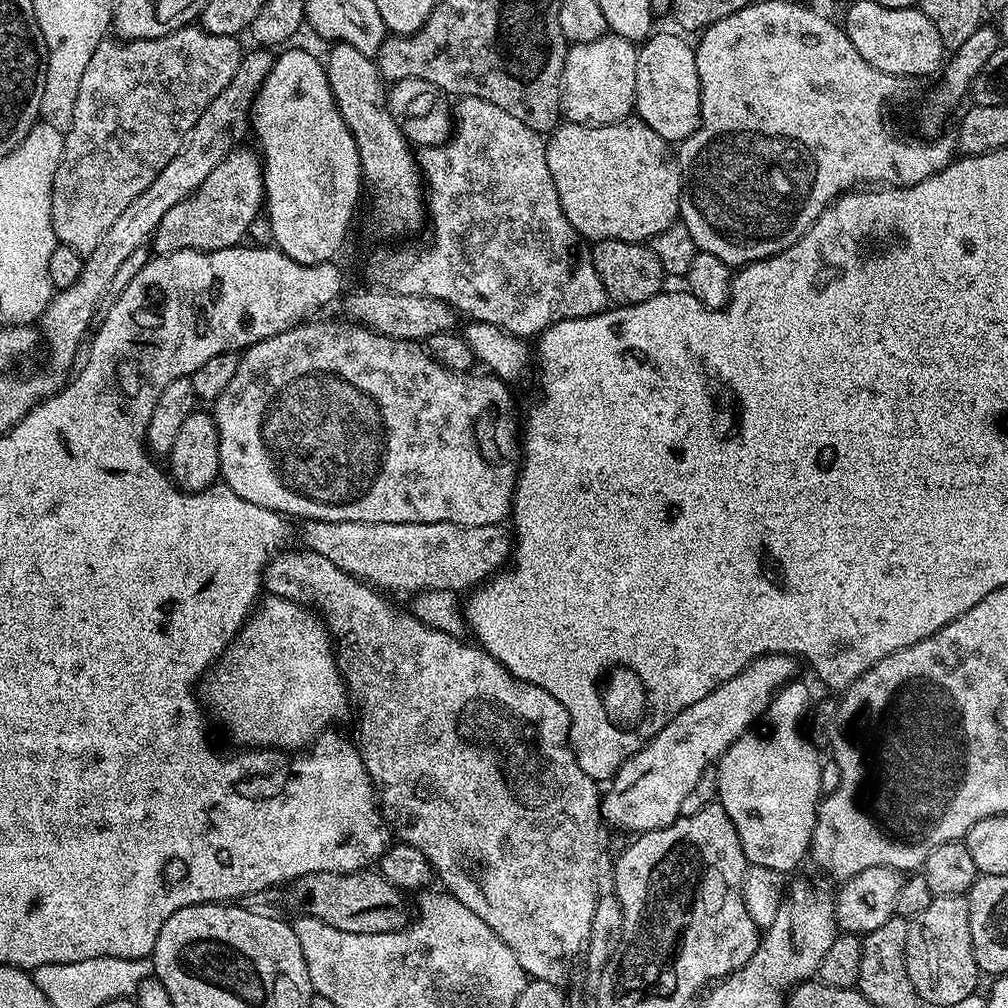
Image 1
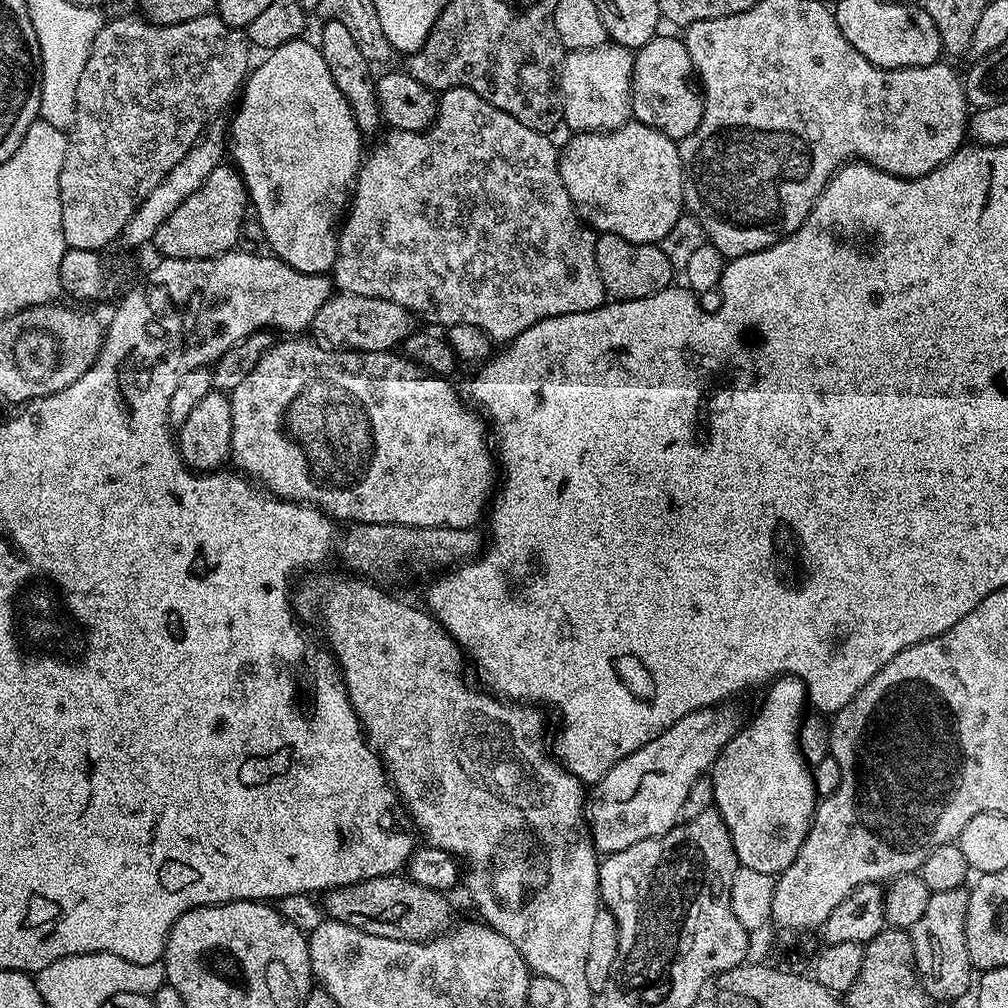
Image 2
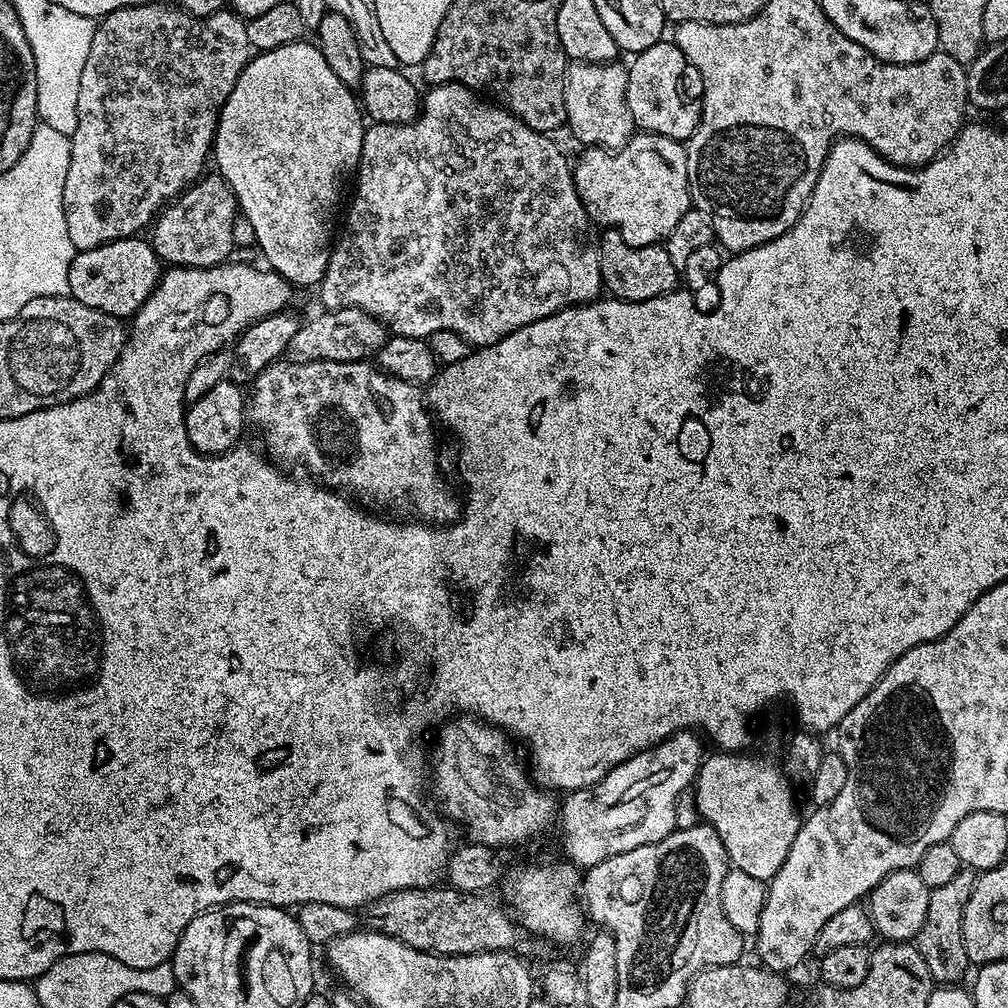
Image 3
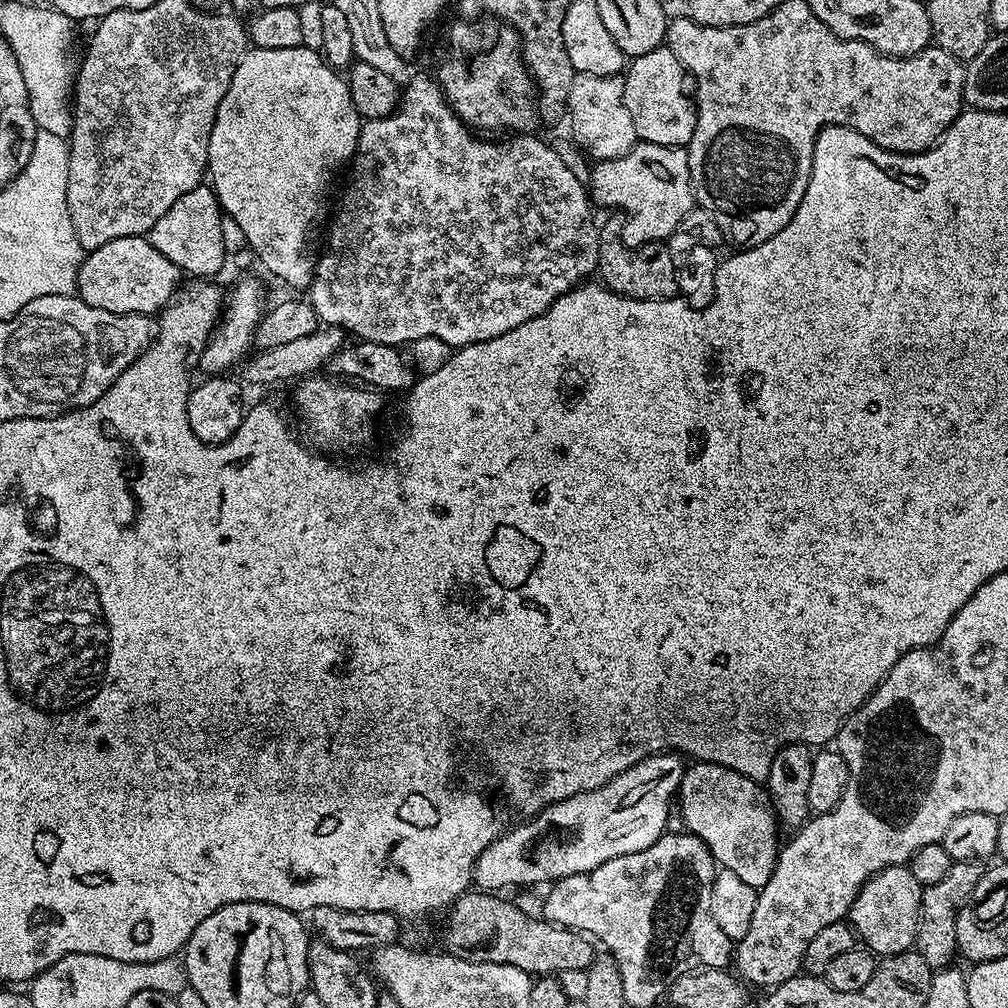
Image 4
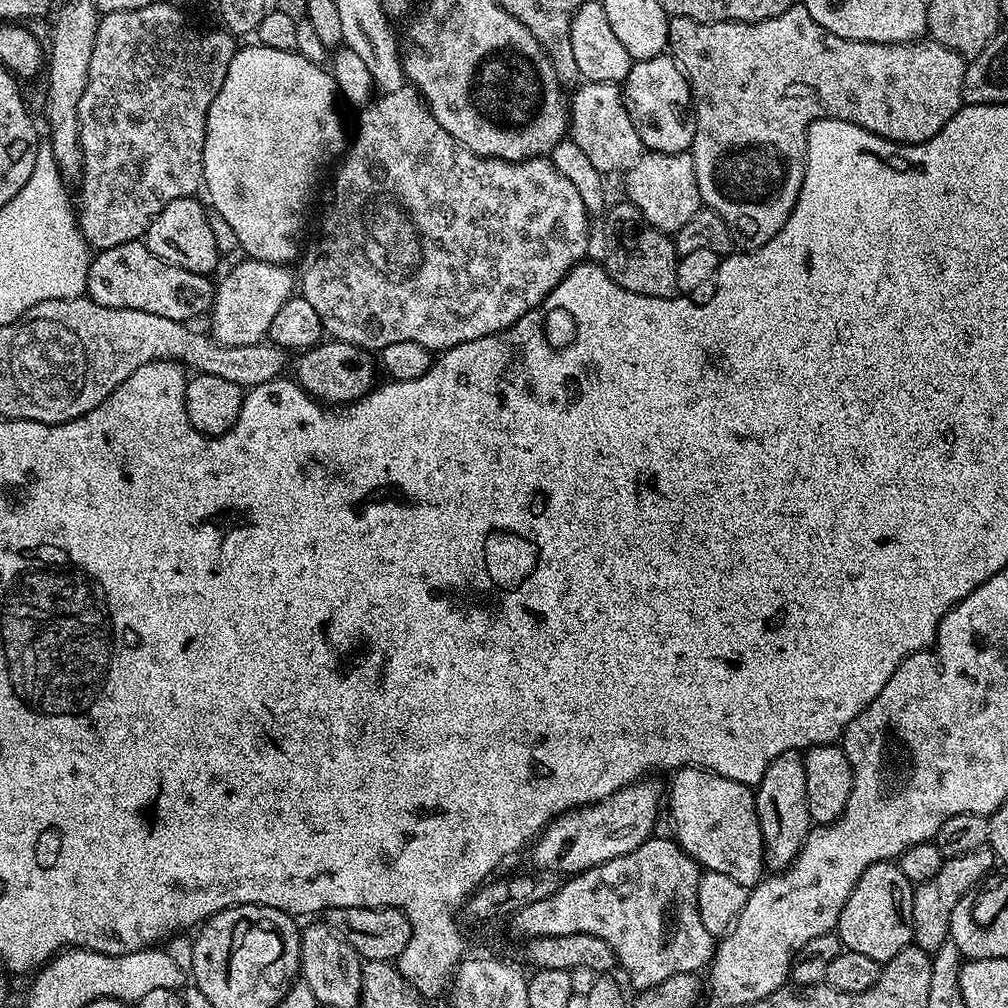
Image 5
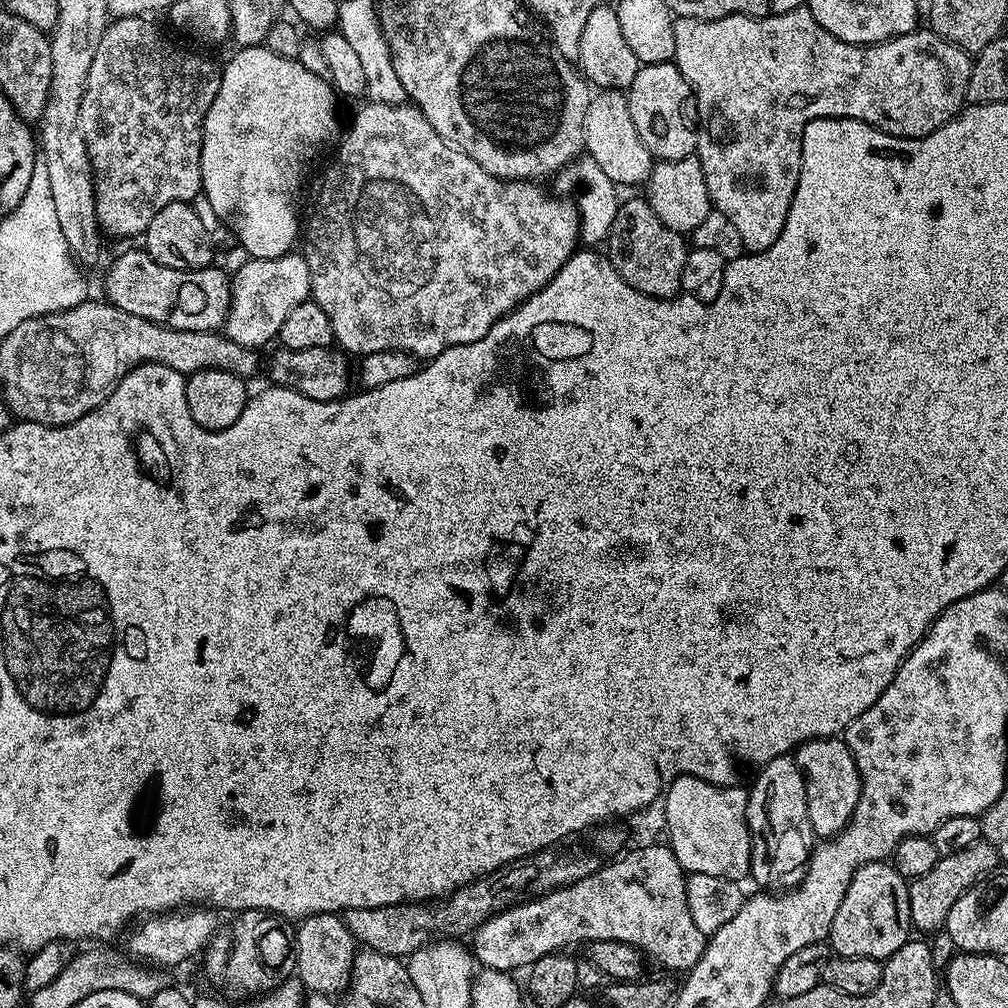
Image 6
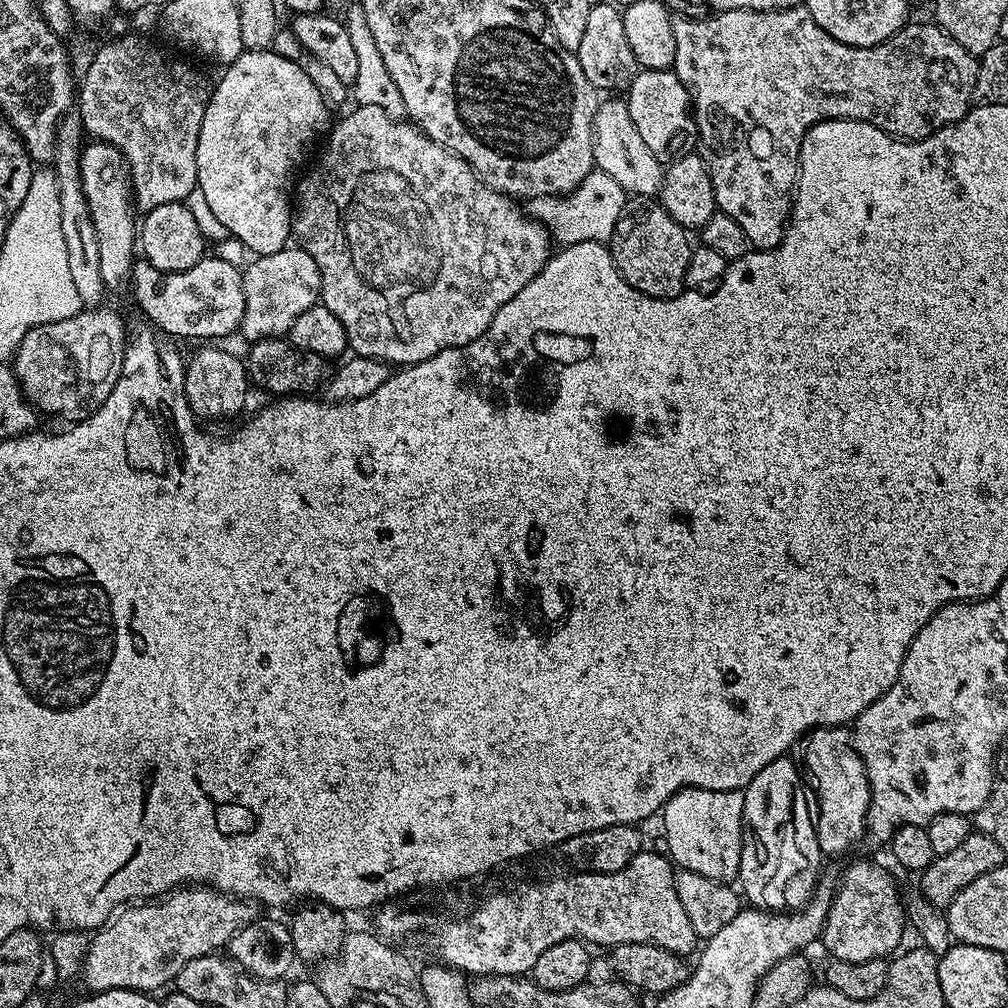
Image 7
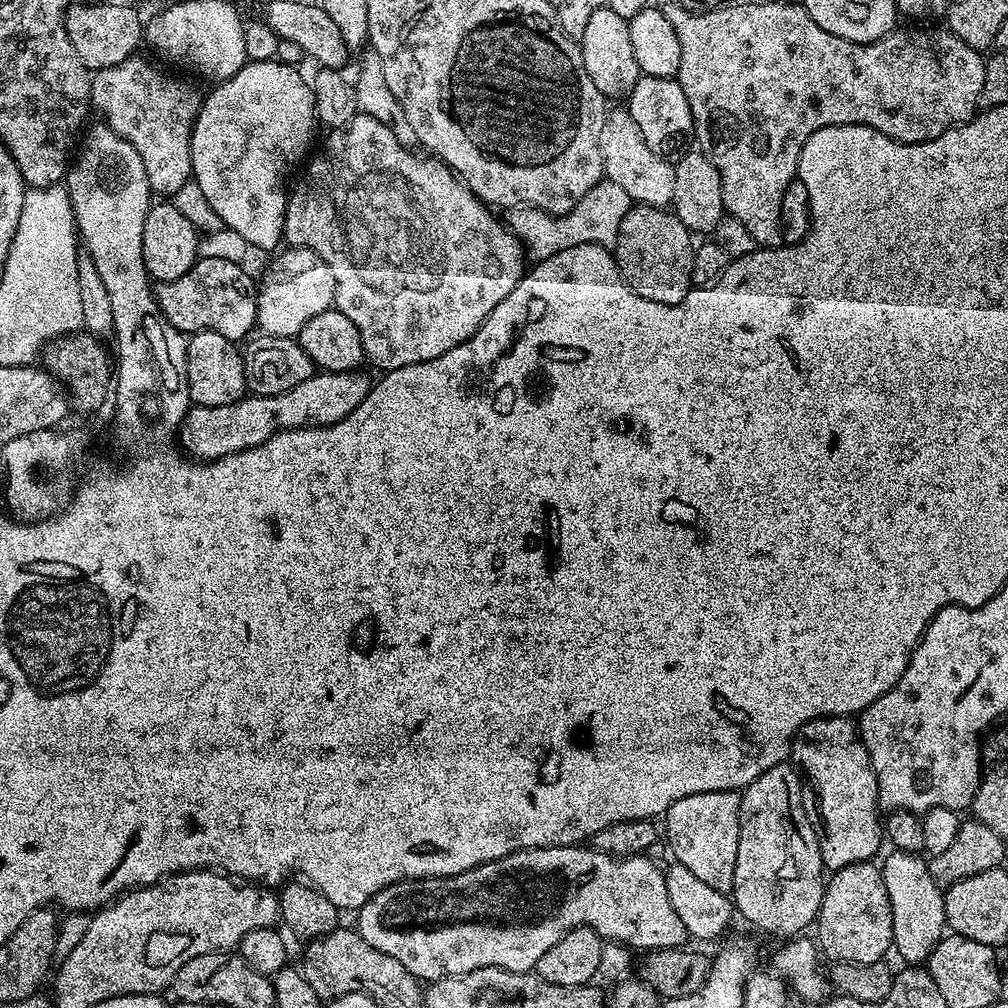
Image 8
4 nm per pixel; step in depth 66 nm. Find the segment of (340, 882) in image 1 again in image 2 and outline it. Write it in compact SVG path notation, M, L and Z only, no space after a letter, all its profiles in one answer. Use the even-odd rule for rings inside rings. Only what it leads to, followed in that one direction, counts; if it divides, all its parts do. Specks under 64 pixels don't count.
M393 874L360 880L344 888L334 888L322 896L322 911L330 920L378 938L395 940L435 940L453 927L449 897L433 888L418 886L407 875Z

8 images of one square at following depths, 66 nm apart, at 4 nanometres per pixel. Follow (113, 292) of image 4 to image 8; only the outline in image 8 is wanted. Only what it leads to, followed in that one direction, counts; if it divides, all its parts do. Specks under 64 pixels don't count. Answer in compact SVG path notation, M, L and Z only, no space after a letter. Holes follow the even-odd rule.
M205 256L197 259L196 265L186 274L182 274L182 278L166 280L155 285L158 306L170 326L180 332L217 332L227 340L243 341L256 328L257 289L254 276L252 280L251 274L244 268L246 267L224 258Z

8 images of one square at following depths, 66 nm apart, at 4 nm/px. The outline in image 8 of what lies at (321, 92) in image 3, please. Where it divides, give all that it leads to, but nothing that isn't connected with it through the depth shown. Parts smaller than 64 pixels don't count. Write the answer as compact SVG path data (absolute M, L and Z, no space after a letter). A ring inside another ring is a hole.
M277 59L246 62L238 74L229 80L219 81L213 87L216 89L203 97L192 127L192 180L202 188L206 201L218 214L223 227L237 231L253 249L272 248L281 243L284 211L288 205L284 175L291 164L298 163L300 159L303 161L309 155L308 147L318 129L311 83L303 80L296 71L293 65L281 64Z

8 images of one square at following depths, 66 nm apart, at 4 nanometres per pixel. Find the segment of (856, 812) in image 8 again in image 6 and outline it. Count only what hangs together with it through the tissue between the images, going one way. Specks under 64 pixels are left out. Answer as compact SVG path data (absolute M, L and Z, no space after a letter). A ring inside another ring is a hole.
M823 736L808 740L795 749L794 759L804 776L806 786L806 814L810 814L810 826L820 838L831 838L845 828L858 806L860 775L850 754L847 742L835 736Z

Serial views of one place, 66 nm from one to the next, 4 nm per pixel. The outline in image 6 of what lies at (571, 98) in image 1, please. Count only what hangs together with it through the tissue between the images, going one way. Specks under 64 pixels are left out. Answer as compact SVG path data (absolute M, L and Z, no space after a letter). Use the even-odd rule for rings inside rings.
M600 90L588 101L584 119L584 152L587 159L596 163L596 170L602 170L618 186L624 184L643 185L652 172L654 157L638 138L638 129L630 118L628 97L620 90Z

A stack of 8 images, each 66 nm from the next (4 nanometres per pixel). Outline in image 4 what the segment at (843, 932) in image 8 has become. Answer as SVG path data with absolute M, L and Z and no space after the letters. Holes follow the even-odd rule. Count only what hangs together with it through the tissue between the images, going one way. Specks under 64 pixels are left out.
M895 864L889 868L883 868L878 874L874 874L860 887L859 894L854 898L852 908L848 911L846 920L858 937L859 943L877 957L883 958L902 954L909 951L915 945L916 932L920 929L920 893L922 886L918 878L903 864Z

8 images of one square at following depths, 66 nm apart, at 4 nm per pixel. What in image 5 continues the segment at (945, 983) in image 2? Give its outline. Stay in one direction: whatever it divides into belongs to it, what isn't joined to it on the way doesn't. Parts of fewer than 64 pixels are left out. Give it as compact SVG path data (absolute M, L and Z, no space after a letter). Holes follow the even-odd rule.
M985 846L978 850L970 850L961 856L947 857L942 870L938 870L934 878L915 885L912 893L912 938L915 947L933 954L950 939L950 914L954 914L954 906L958 906L960 899L989 875L995 869L992 867L997 867L997 864L992 849Z

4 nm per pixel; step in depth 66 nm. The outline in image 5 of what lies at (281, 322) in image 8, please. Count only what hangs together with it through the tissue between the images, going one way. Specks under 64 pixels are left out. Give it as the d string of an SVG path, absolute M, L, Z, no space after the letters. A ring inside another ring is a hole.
M247 258L240 265L227 269L220 284L215 285L216 299L212 301L212 339L226 346L250 346L259 344L270 330L270 322L278 315L278 310L294 294L297 277L288 273L289 269L282 264L271 264Z

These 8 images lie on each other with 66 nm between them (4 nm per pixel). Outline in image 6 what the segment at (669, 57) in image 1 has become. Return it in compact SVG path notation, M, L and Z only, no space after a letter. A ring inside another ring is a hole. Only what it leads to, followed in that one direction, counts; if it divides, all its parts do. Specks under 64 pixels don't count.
M675 63L643 65L626 95L638 138L657 161L681 160L695 153L698 128L694 123L694 93Z

